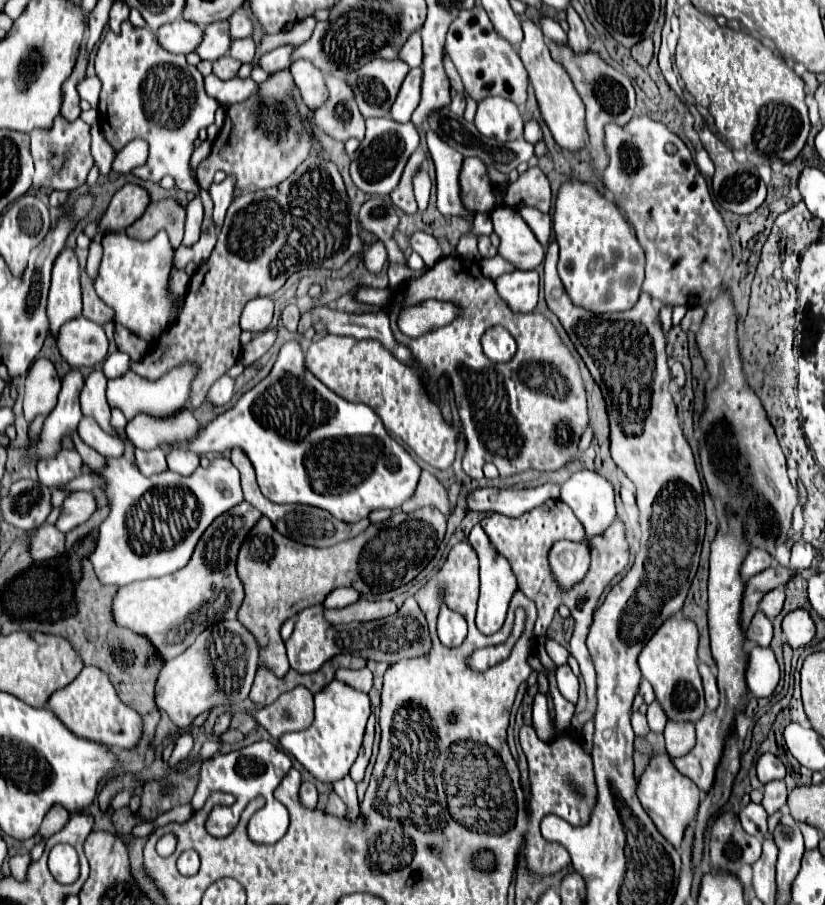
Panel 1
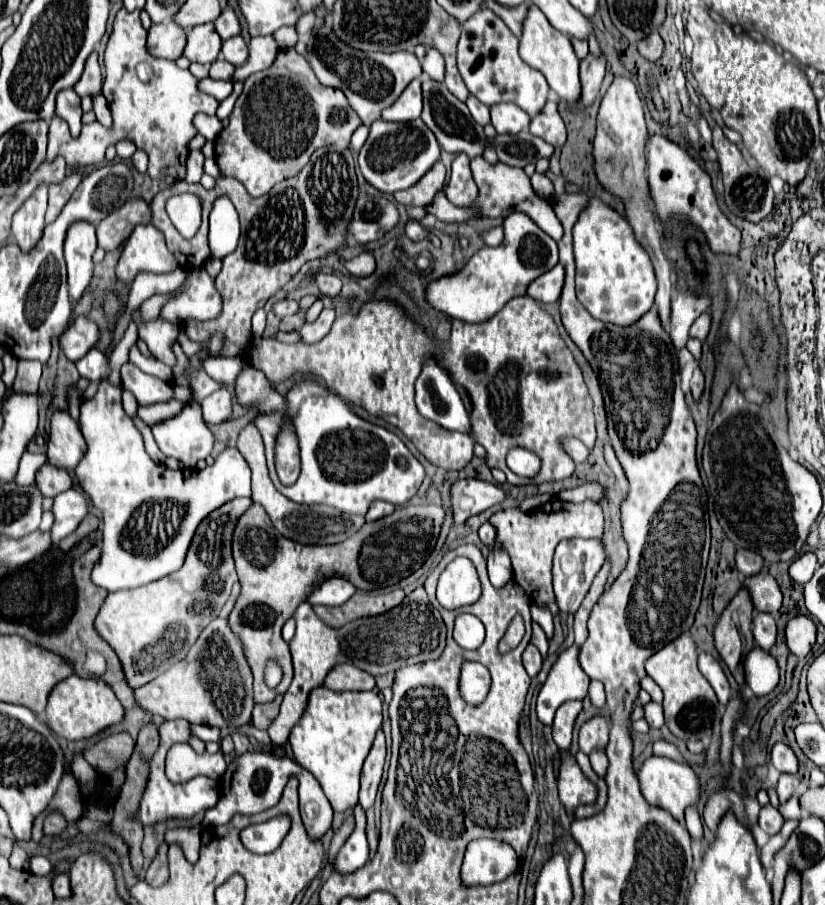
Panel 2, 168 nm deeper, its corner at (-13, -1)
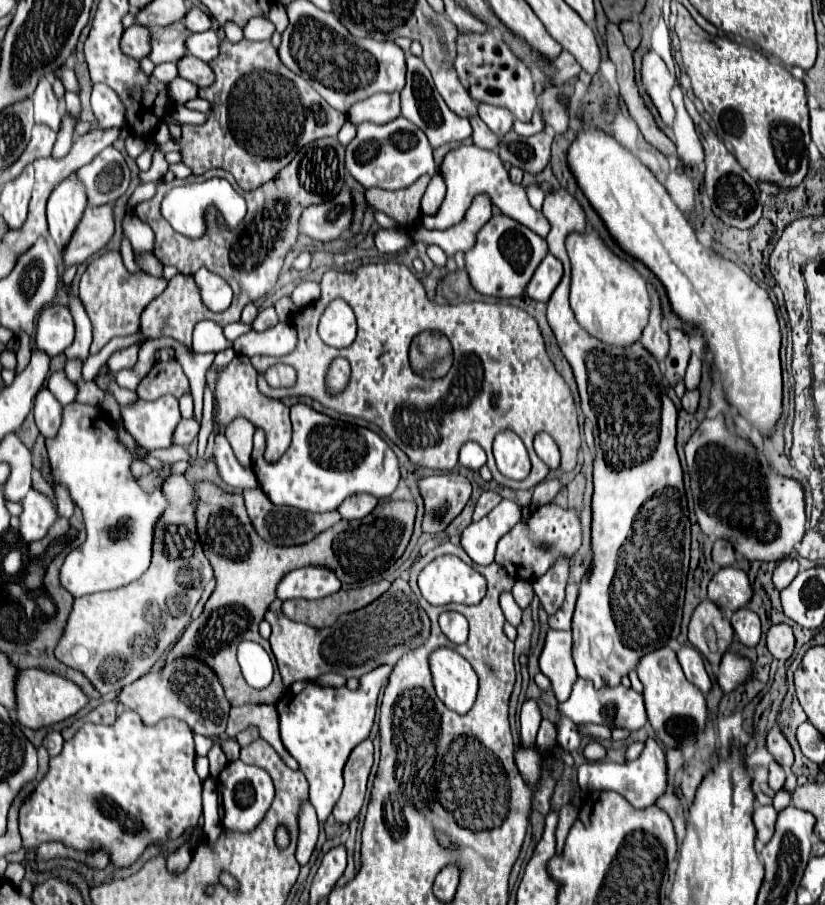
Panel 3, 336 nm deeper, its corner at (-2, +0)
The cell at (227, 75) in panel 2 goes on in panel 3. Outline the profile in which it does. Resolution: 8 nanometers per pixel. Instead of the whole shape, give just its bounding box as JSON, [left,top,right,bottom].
[178,56,214,88]

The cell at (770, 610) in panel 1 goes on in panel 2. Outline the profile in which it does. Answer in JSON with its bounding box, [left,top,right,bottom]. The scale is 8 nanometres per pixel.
[745,573,783,615]

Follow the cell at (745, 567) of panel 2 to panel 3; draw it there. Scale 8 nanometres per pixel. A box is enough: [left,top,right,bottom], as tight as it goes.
[712,540,734,568]

